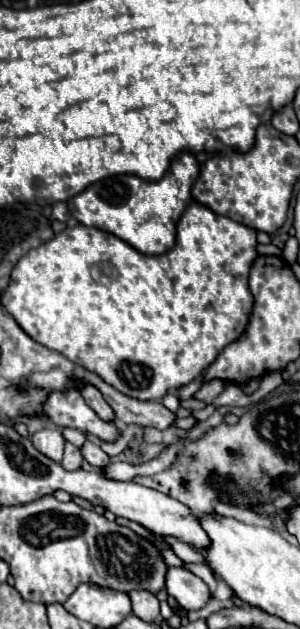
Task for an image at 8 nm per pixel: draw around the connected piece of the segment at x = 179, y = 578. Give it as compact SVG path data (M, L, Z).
M168 567L166 591L186 611L198 611L210 601L208 585L200 577L186 571L184 567Z

